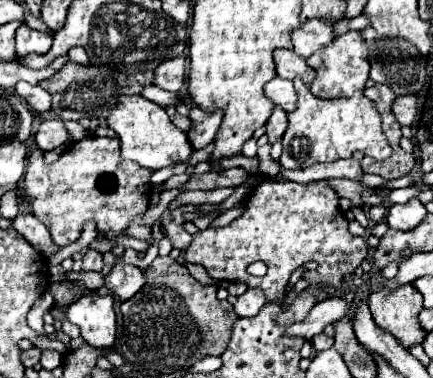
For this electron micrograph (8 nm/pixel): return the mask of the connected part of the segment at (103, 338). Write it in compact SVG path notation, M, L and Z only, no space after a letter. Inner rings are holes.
M91 293L67 309L67 317L81 329L81 337L95 349L109 349L115 343L113 297Z

